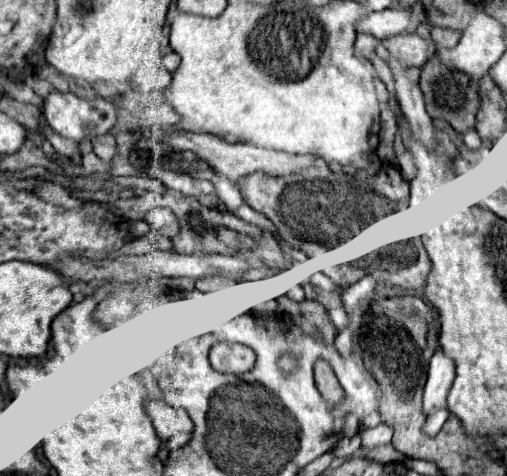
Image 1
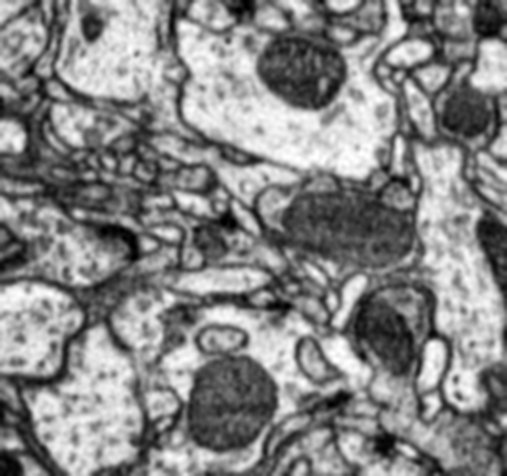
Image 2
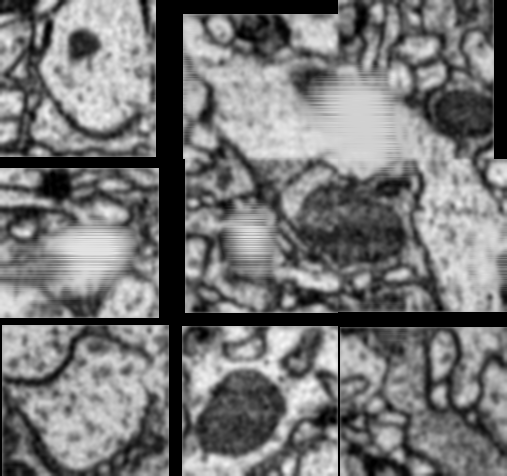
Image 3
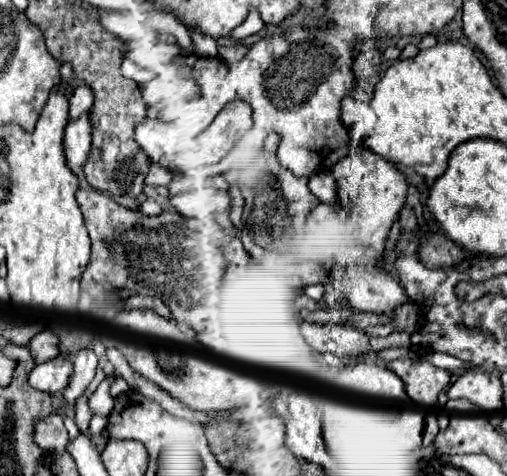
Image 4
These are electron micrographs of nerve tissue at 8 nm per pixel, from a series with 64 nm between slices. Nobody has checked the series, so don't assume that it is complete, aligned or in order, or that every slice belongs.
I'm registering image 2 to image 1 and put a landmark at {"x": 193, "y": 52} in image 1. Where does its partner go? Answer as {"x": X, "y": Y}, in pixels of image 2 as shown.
{"x": 200, "y": 64}

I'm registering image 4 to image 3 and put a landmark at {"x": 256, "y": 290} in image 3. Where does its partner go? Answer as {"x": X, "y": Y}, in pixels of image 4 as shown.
{"x": 270, "y": 190}

